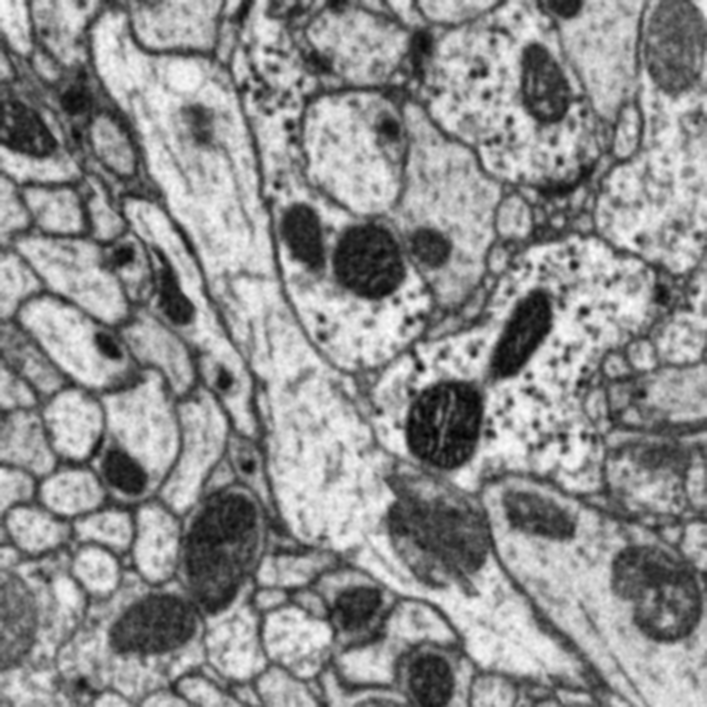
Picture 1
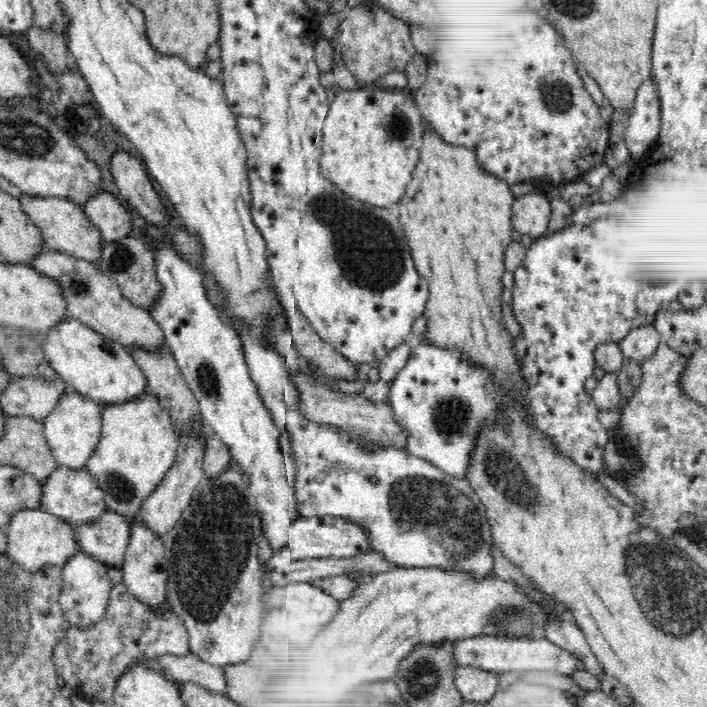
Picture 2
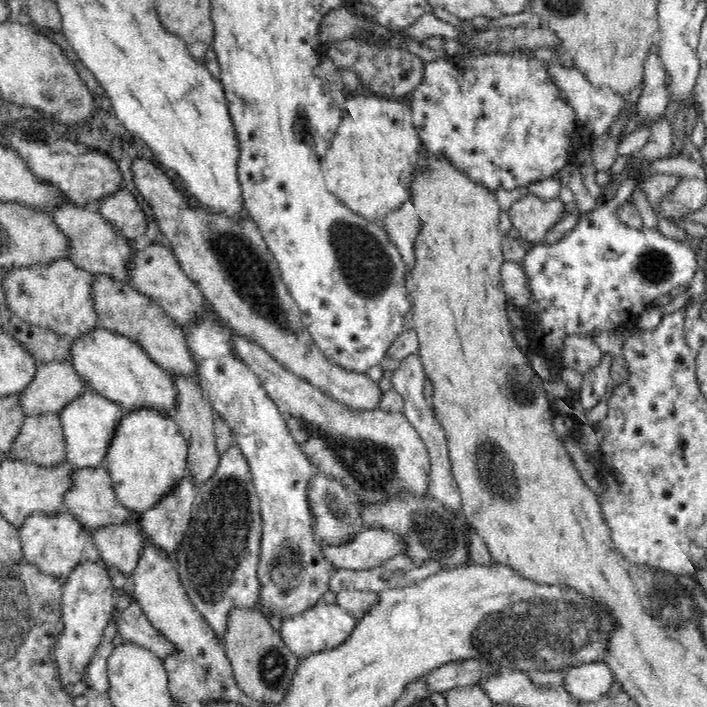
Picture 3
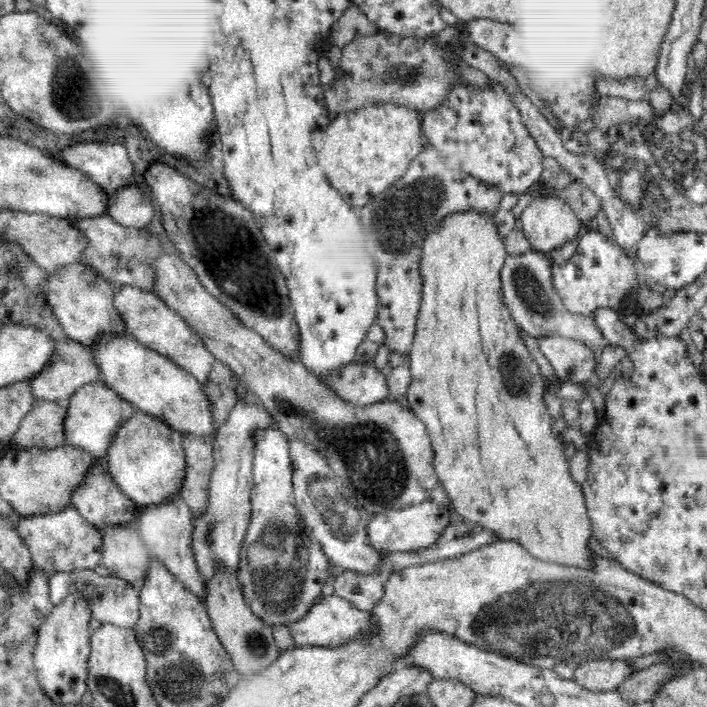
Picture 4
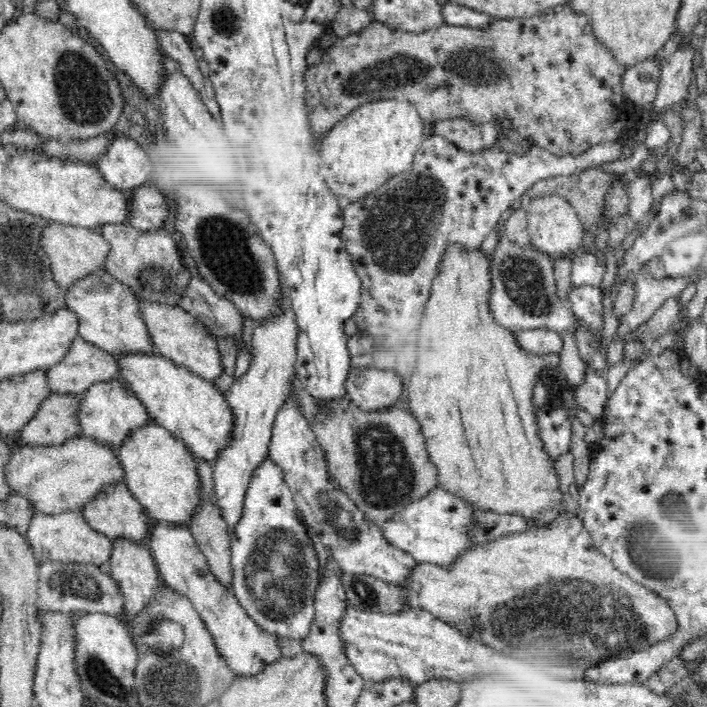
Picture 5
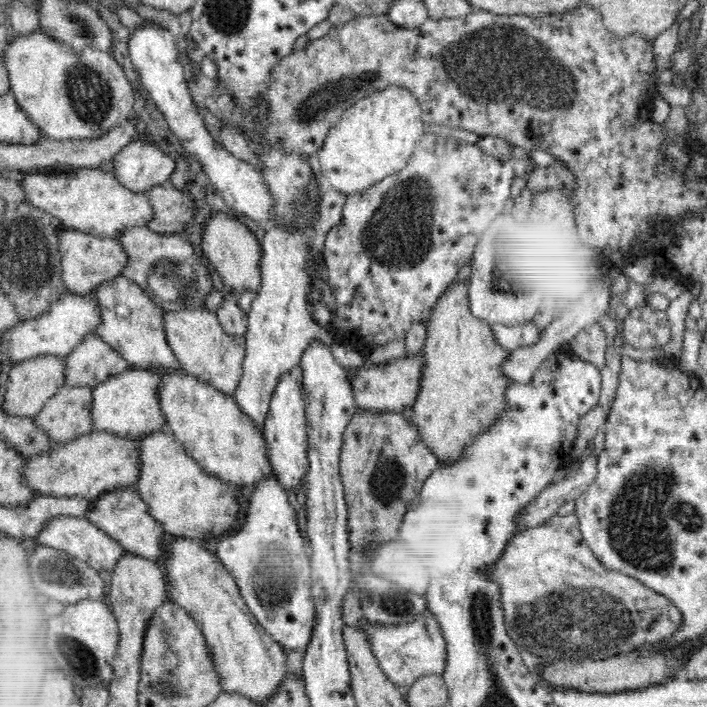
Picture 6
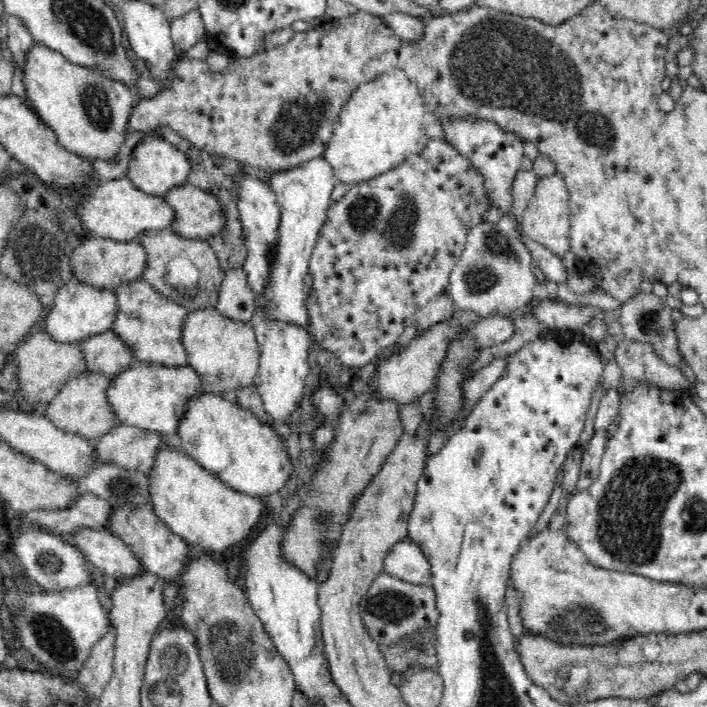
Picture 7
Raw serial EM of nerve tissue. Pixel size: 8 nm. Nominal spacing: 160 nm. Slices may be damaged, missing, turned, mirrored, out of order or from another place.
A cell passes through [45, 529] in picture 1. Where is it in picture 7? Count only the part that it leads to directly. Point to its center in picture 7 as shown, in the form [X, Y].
[104, 550]

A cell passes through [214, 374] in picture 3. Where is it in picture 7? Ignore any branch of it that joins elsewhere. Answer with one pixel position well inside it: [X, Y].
[286, 602]

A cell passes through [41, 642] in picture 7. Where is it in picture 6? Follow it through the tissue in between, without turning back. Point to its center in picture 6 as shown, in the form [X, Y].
[82, 640]

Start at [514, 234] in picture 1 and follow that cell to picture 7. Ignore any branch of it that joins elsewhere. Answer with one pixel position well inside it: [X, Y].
[547, 221]

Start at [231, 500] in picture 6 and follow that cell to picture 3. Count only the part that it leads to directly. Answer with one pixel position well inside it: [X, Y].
[147, 459]

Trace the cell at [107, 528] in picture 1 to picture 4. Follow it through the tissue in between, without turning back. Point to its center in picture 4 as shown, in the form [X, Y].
[127, 558]

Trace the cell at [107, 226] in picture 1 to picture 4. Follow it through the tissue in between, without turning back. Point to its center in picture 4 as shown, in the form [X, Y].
[131, 207]

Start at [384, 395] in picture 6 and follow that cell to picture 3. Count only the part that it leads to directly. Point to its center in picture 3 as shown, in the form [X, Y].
[228, 258]

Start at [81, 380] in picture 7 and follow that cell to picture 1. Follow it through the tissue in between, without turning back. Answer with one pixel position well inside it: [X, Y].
[23, 443]

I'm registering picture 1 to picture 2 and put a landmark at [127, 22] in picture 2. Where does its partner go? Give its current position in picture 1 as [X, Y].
[120, 0]

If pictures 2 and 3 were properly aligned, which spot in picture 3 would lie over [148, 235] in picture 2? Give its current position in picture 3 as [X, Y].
[154, 231]

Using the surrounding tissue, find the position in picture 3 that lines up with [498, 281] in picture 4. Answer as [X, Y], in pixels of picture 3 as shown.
[493, 273]

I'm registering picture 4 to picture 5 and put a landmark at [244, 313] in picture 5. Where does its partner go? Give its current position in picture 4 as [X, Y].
[244, 313]

